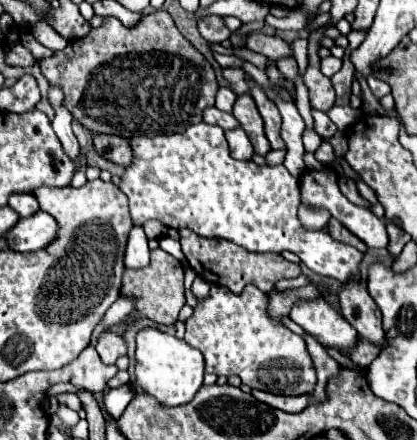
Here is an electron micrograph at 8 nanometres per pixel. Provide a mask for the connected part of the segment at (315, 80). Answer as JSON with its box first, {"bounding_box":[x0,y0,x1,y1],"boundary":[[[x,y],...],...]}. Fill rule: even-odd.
{"bounding_box":[304,27,334,111],"boundary":[[[324,27],[318,29],[318,31],[312,31],[310,35],[310,43],[308,43],[308,59],[310,59],[310,65],[304,73],[304,85],[308,87],[308,97],[310,97],[310,105],[312,109],[320,109],[320,111],[328,111],[332,105],[334,105],[334,87],[330,83],[328,77],[322,75],[320,71],[320,57],[318,57],[318,41],[324,37]]]}

